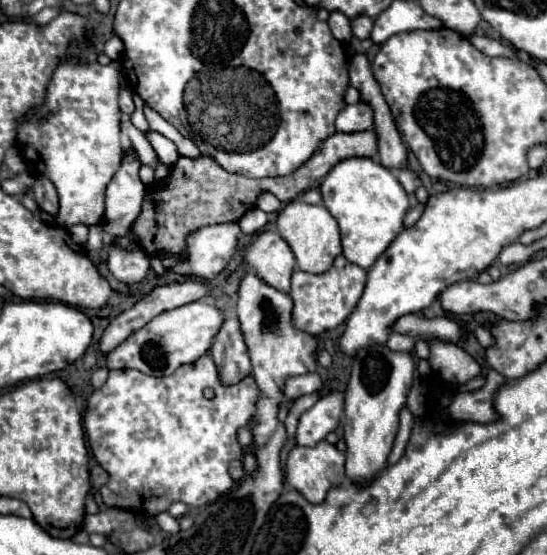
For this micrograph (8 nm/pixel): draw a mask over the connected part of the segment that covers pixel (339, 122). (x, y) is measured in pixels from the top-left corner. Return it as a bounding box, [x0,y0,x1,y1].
[335,102,373,132]

